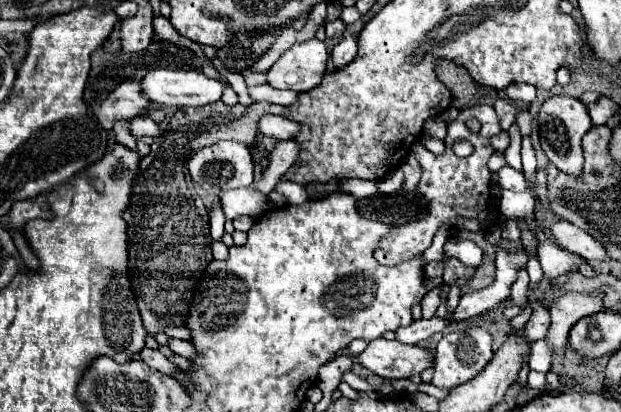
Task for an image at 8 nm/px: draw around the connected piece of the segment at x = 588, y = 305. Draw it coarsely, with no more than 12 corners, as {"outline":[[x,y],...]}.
{"outline":[[567,292],[549,306],[545,342],[563,356],[573,324],[603,310],[601,294]]}

